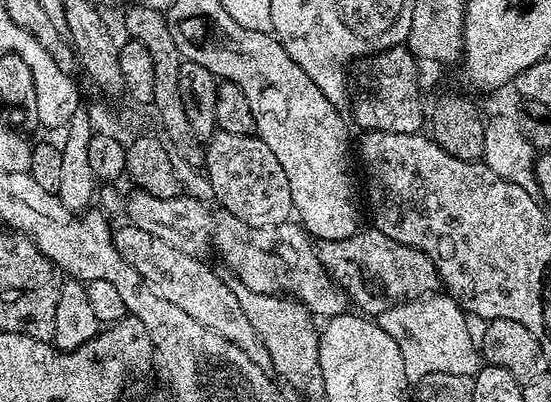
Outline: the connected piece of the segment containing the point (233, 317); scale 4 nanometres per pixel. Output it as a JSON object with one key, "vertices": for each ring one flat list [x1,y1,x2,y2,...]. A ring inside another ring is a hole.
{"vertices":[[125,223,122,229,114,228,113,242,119,255,123,255,123,259,131,267,135,267,135,271,139,271,145,283,151,285,159,295,163,295,167,303,183,307,183,311,187,311,191,319,203,323,203,327,235,343,235,347,245,352,251,363,255,363,263,370,268,370,272,366,271,355,267,347,263,347,251,323,247,323,247,315,243,315,239,299,235,299,230,282,225,282,219,274,213,273,212,267,204,265,201,257,188,257,183,251,175,251,171,243,163,243,163,239,153,237,151,231,143,231,132,223]]}

